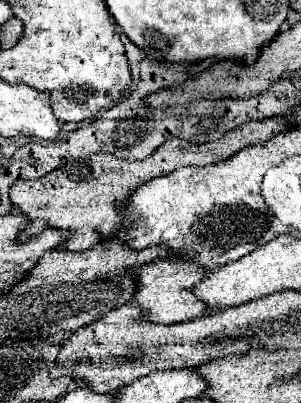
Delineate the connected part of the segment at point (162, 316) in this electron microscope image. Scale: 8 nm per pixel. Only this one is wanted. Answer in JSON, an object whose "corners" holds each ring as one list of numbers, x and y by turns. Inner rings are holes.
{"corners":[[158,260,154,264,146,264,142,268,136,268,136,280,138,280,138,292,136,292,136,304,146,310,144,320,160,322,160,324,174,324,184,320,194,320,202,316,210,316,212,312,206,312,202,308,202,302,198,296,194,296,194,284,198,280,206,278,206,270,198,268,194,262,184,260]]}

